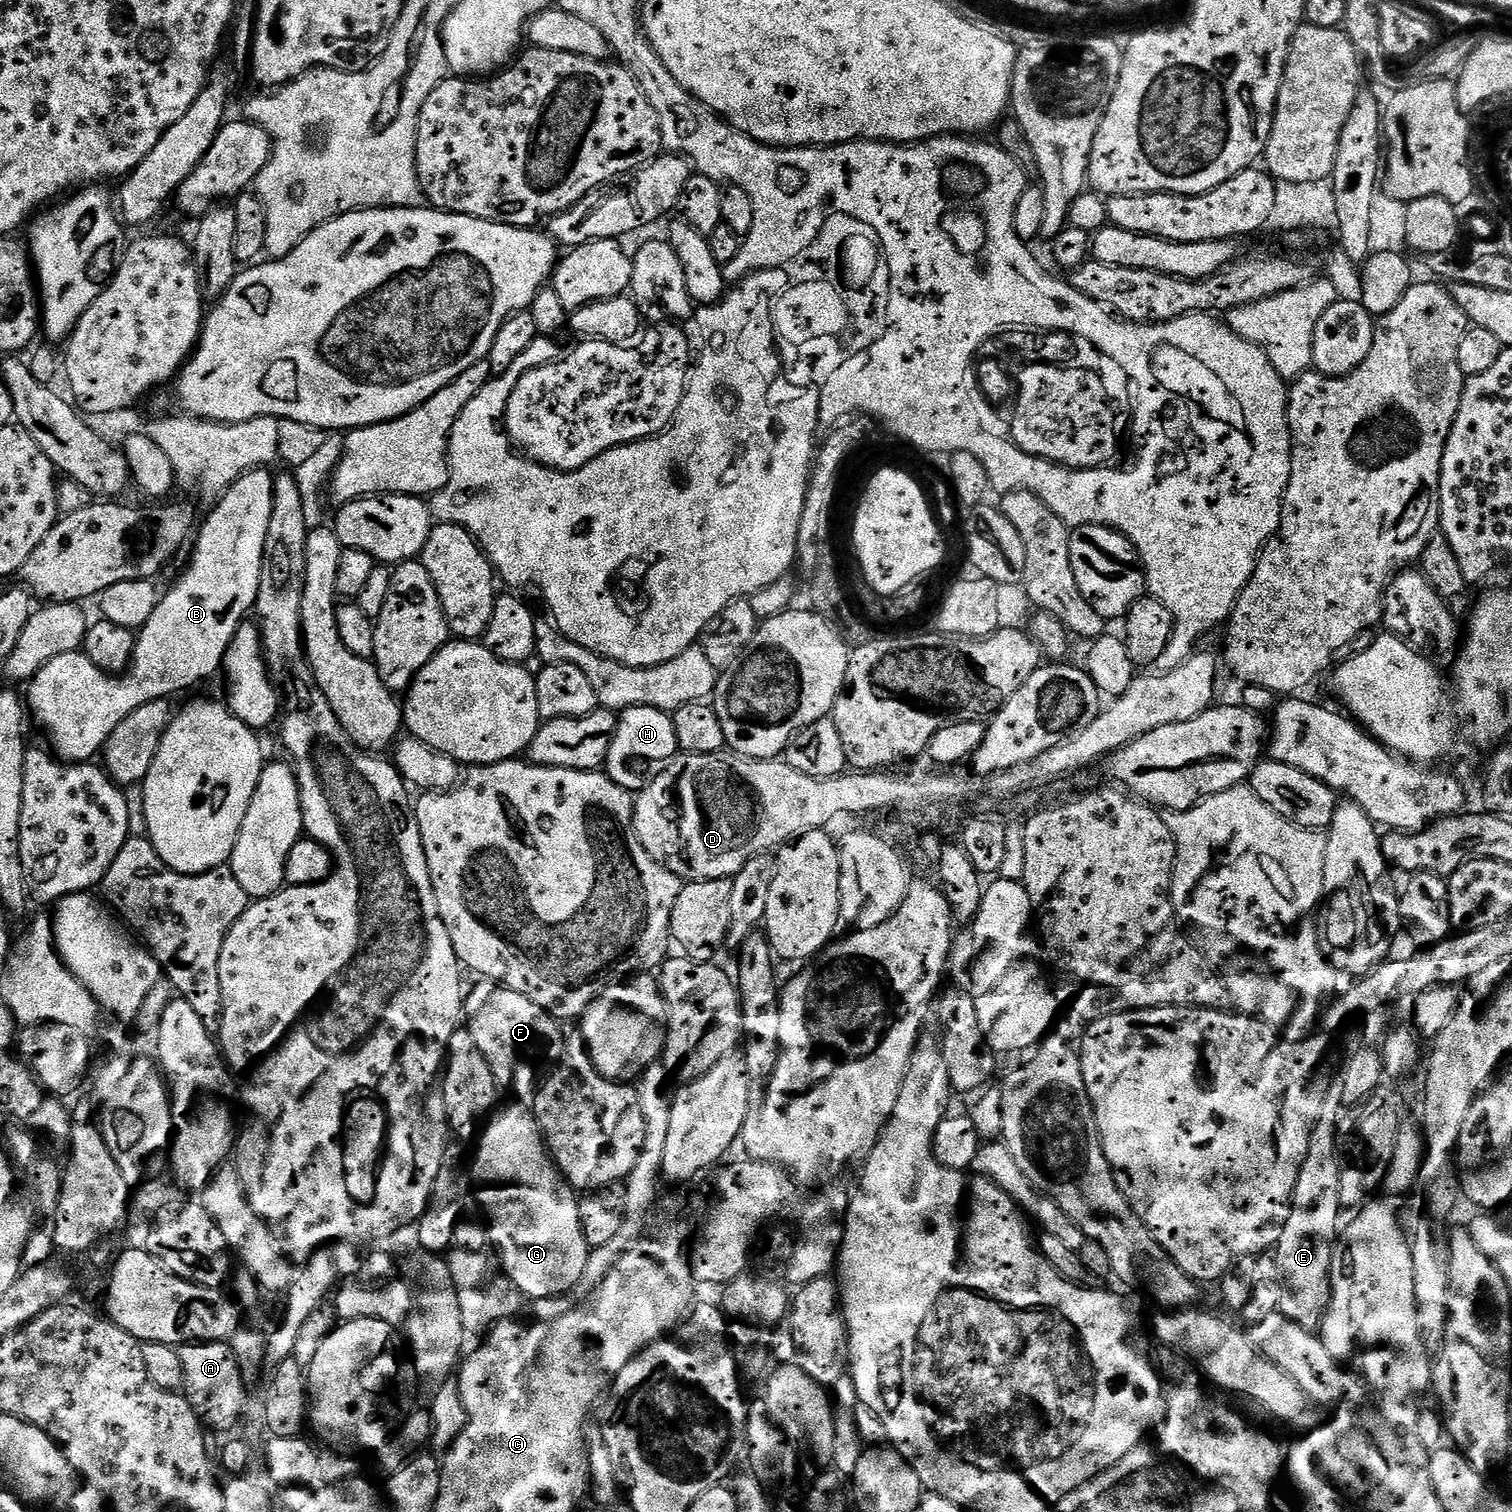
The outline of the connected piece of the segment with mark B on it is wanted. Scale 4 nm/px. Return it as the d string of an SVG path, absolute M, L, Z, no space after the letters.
M256 467L252 471L248 471L244 476L240 476L228 488L228 491L216 500L213 512L209 514L204 520L204 525L199 528L194 536L194 544L196 540L196 549L192 552L192 561L188 564L188 569L180 576L180 581L173 586L167 593L166 591L161 595L159 602L156 603L154 614L150 614L150 618L144 624L143 628L139 629L136 638L136 649L132 655L132 663L130 670L123 674L113 674L104 672L98 666L94 666L94 662L90 662L90 658L84 655L83 651L71 652L70 654L58 654L58 658L50 658L50 662L46 662L46 666L42 666L42 670L38 670L38 674L32 677L30 683L27 685L28 696L26 692L26 704L32 712L36 715L36 720L42 727L48 731L48 736L52 739L51 747L58 753L59 759L65 762L88 762L93 759L92 756L103 749L104 744L110 738L110 734L114 734L114 730L118 726L118 722L122 722L134 710L138 710L138 706L146 706L146 702L154 702L155 700L167 700L175 697L175 692L184 692L187 688L192 688L195 684L200 684L203 680L211 678L215 672L221 671L224 663L224 655L230 646L230 642L234 638L234 634L238 630L238 626L245 623L244 616L253 611L256 606L256 599L258 598L258 590L260 589L260 575L262 574L262 566L264 565L264 547L266 546L266 530L270 530L270 514L274 506L274 486L276 481L273 473L268 473L267 467Z

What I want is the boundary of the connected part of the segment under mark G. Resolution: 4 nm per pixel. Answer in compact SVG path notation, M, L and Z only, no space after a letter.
M512 1104L509 1108L502 1108L487 1121L488 1129L486 1124L479 1133L480 1145L476 1148L476 1161L470 1169L475 1199L477 1196L481 1206L488 1211L491 1243L494 1248L496 1244L500 1251L500 1264L504 1267L505 1274L512 1279L511 1287L521 1297L528 1296L527 1299L533 1301L571 1293L571 1288L575 1289L579 1285L586 1270L590 1251L582 1234L580 1200L572 1185L560 1175L560 1169L544 1143L544 1135L540 1132L531 1107L524 1105L523 1108L520 1104Z

